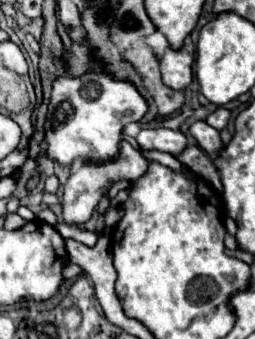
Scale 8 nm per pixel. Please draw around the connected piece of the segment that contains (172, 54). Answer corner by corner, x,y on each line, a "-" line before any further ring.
186,38
180,50
168,48
160,60
160,72
164,84
172,90
182,90
190,86
194,80
192,64
194,64
194,44
190,38

